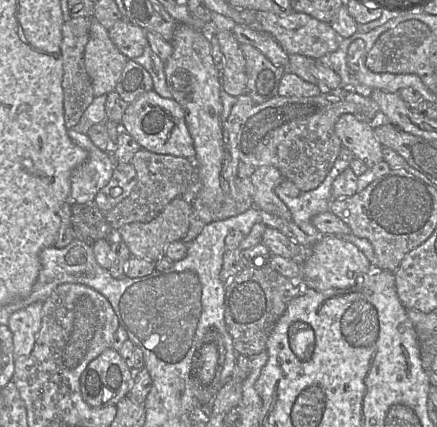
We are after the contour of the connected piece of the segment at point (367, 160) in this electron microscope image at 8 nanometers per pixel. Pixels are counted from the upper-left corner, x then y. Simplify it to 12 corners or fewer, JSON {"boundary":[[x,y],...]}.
{"boundary":[[343,114],[335,124],[342,147],[368,168],[383,160],[370,123]]}

